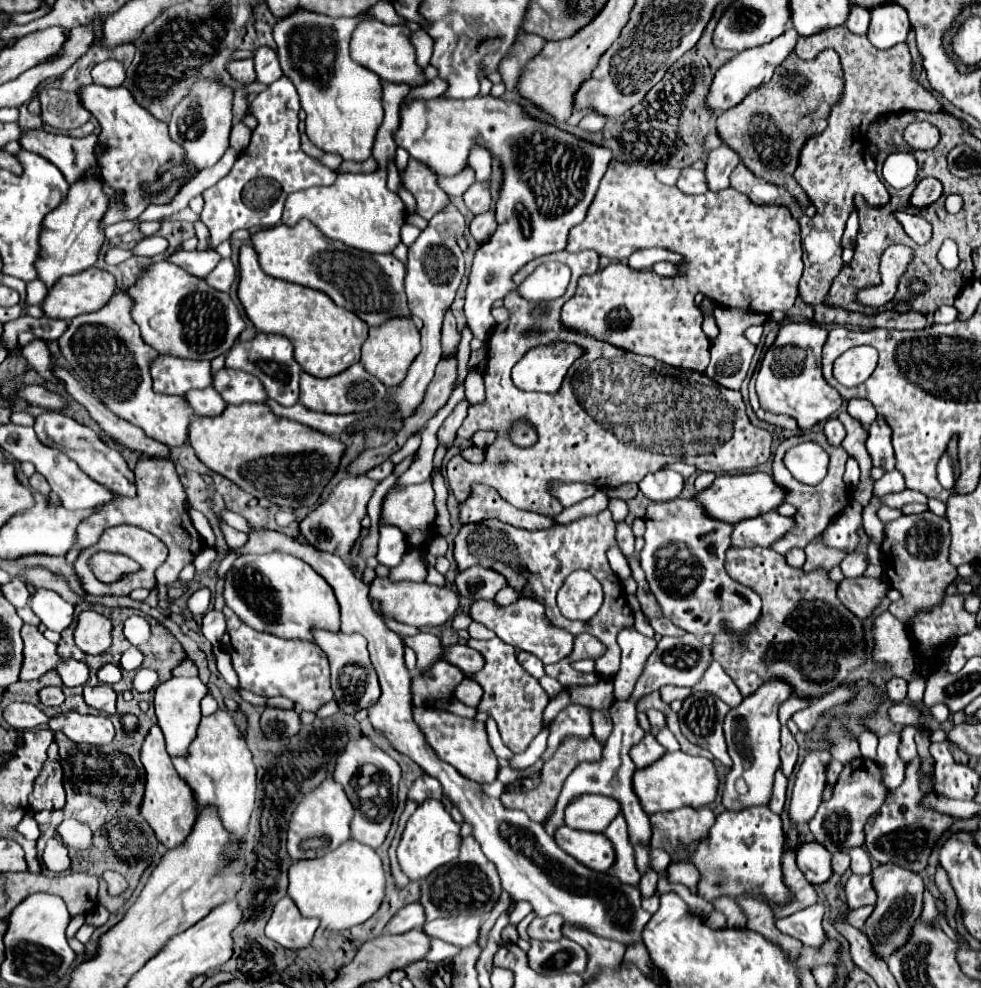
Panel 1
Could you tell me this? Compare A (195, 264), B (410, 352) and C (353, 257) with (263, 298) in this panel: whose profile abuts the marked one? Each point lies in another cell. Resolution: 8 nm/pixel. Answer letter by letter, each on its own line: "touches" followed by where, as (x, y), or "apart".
A: apart
B: touches (362, 344)
C: touches (307, 286)

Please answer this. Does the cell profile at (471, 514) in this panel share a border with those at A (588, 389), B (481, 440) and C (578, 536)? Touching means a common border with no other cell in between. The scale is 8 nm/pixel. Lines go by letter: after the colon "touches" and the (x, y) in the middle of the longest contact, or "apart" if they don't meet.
A: touches (505, 499)
B: apart
C: touches (509, 524)

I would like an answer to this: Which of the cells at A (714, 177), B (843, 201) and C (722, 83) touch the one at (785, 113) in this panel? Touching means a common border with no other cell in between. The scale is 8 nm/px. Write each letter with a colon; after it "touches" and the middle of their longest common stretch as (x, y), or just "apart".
A: touches (732, 150)
B: touches (805, 142)
C: touches (756, 88)

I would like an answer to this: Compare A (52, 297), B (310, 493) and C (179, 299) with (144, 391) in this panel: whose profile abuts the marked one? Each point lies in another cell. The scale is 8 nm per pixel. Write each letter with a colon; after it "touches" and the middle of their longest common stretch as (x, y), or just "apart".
A: touches (95, 310)
B: touches (188, 427)
C: touches (138, 325)

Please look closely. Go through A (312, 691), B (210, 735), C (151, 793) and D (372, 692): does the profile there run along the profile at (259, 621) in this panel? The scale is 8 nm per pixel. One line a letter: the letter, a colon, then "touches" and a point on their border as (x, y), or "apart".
A: touches (264, 631)
B: apart
C: apart
D: touches (321, 627)

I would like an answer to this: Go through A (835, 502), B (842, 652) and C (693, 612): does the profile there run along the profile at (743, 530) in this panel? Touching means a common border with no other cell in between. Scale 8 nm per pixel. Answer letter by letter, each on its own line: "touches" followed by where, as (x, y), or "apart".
A: touches (787, 534)
B: touches (751, 546)
C: touches (731, 536)

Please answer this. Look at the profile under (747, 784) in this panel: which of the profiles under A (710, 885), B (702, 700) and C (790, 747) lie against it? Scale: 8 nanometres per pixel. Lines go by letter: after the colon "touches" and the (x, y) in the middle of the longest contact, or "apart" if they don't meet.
A: touches (747, 806)
B: touches (725, 740)
C: touches (780, 746)

